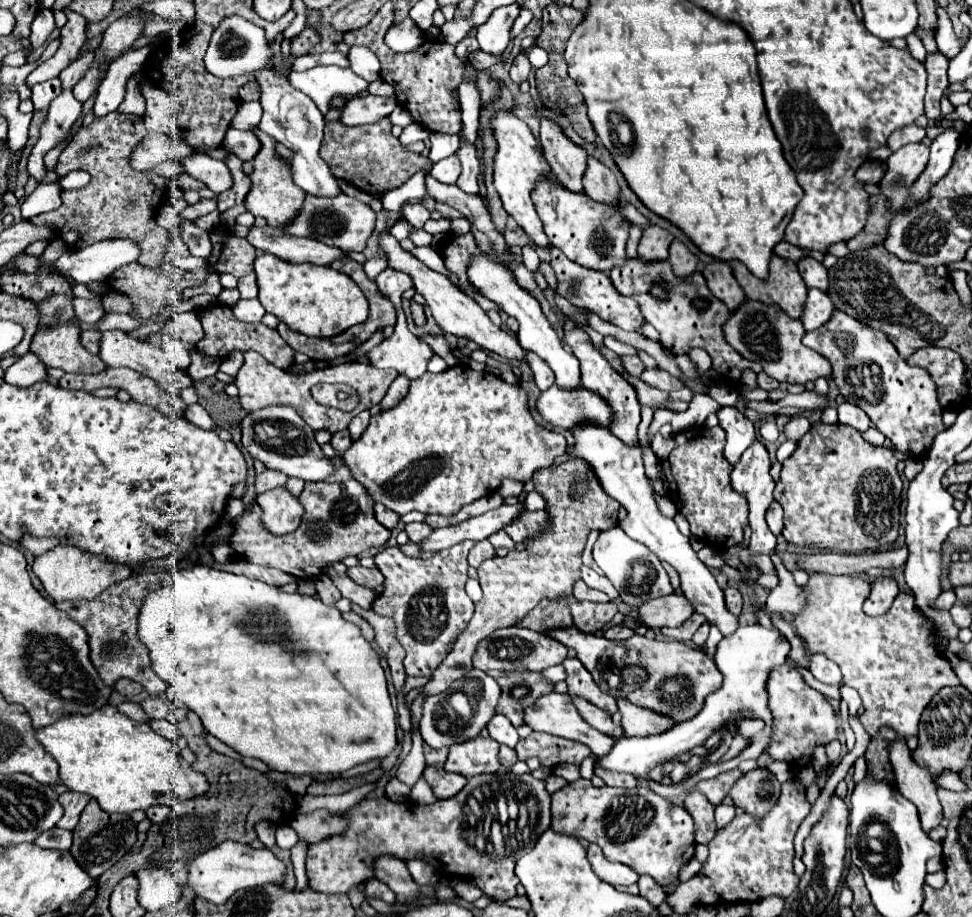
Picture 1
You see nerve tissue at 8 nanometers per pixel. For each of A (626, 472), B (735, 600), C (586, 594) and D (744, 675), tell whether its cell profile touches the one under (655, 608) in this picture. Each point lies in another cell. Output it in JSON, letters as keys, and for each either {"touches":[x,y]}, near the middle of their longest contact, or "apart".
{"A":{"touches":[689,601]},"B":"apart","C":"apart","D":"apart"}

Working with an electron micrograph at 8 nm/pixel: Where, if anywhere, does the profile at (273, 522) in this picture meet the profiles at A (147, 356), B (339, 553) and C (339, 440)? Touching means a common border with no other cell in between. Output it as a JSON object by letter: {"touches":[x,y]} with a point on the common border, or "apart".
{"A":"apart","B":{"touches":[286,533]},"C":"apart"}

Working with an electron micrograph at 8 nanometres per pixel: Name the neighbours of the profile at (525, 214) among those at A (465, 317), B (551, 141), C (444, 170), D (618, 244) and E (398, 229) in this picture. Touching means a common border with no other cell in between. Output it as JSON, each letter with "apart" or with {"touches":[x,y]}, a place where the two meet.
{"A":"apart","B":{"touches":[544,156]},"C":"apart","D":{"touches":[537,212]},"E":"apart"}

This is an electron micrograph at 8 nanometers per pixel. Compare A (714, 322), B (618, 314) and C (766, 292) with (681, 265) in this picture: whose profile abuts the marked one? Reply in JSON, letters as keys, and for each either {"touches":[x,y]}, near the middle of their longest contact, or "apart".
{"A":{"touches":[676,273]},"B":"apart","C":"apart"}

